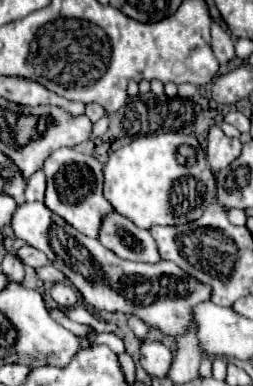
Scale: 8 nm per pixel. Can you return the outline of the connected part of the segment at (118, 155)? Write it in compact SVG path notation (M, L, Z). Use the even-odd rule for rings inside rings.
M155 132L140 135L130 144L112 152L102 172L104 172L104 198L112 204L112 208L118 214L122 214L124 218L128 218L130 222L134 222L138 228L144 228L144 230L150 230L154 226L176 226L176 224L186 224L190 220L198 220L206 210L206 206L210 204L210 200L214 200L216 180L204 158L204 152L200 150L200 144L196 138L186 136L183 132ZM180 144L188 144L196 150L194 166L180 166L176 162L176 148ZM182 176L194 176L196 180L204 182L206 198L204 198L204 204L194 206L194 210L192 206L188 206L186 214L176 216L170 204L170 188Z

